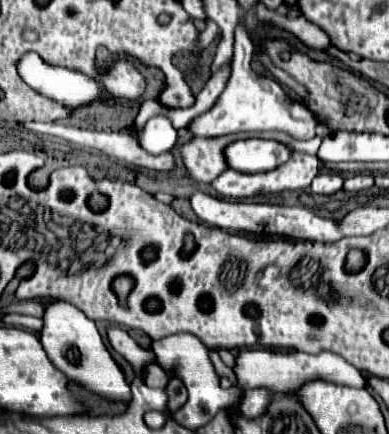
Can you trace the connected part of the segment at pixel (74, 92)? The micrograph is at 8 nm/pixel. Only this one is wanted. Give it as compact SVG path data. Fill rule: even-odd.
M26 52L20 62L18 62L18 74L20 78L38 94L62 104L64 108L82 108L88 106L96 100L110 100L110 92L104 90L92 76L80 72L80 70L72 70L72 68L64 68L64 66L54 66L44 62L36 52Z

